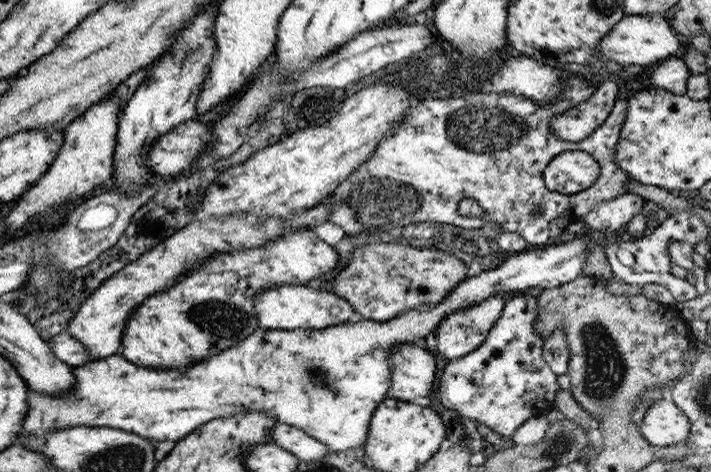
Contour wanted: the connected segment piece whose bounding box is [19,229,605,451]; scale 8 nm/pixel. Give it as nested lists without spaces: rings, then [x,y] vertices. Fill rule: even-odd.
[[[583,231],[573,238],[563,238],[559,242],[549,243],[544,247],[521,251],[508,257],[502,264],[482,271],[476,276],[466,277],[441,303],[414,307],[402,311],[394,319],[384,322],[369,321],[357,318],[348,323],[334,325],[322,329],[272,330],[263,326],[256,330],[236,346],[223,350],[218,355],[201,360],[186,368],[173,370],[154,370],[132,364],[122,355],[110,355],[100,360],[90,361],[85,365],[73,367],[75,383],[73,389],[60,397],[45,395],[30,390],[28,398],[28,414],[22,423],[19,434],[42,435],[50,429],[66,429],[72,427],[108,427],[127,431],[152,441],[178,442],[182,438],[196,432],[202,424],[218,418],[232,418],[244,412],[262,412],[276,418],[280,424],[288,424],[306,432],[315,440],[322,442],[331,451],[345,451],[364,447],[368,428],[376,408],[386,398],[391,381],[389,356],[401,344],[412,343],[415,336],[425,338],[438,328],[445,316],[455,310],[464,308],[466,304],[474,304],[486,300],[490,296],[508,292],[514,295],[529,288],[547,289],[574,280],[582,275],[585,256],[592,247],[602,247],[601,237],[605,232]]]

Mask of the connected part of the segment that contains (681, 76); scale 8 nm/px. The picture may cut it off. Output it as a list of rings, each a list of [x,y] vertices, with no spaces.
[[[682,53],[658,60],[650,66],[650,69],[649,79],[652,80],[653,86],[674,94],[687,95],[686,82],[688,82],[691,73],[684,63]]]

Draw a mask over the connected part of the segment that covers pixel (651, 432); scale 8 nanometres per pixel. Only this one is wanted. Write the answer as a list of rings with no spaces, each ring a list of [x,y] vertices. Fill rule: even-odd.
[[[660,399],[643,413],[638,430],[654,448],[686,443],[690,438],[690,421],[674,403]]]

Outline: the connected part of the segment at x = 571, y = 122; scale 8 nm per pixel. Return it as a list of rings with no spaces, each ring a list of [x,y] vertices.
[[[605,78],[603,85],[598,86],[588,100],[551,120],[553,133],[559,139],[570,142],[578,142],[590,136],[609,116],[617,101],[616,96],[617,83]]]

